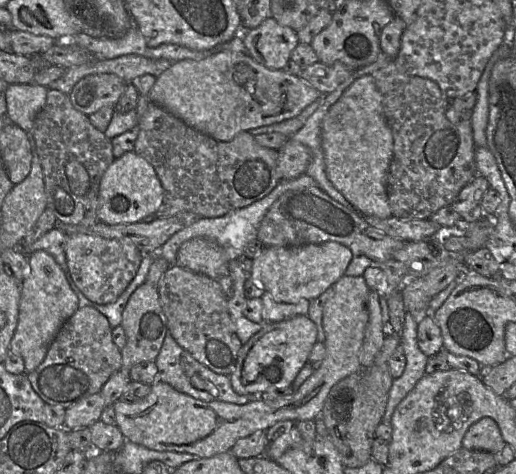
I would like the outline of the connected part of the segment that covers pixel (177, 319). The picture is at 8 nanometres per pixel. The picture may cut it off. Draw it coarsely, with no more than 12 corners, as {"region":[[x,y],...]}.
{"region":[[170,265],[157,290],[169,333],[230,376],[242,343],[219,282]]}

